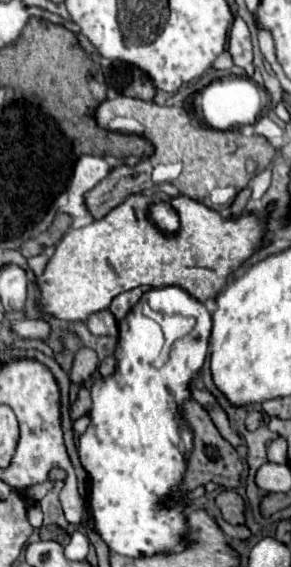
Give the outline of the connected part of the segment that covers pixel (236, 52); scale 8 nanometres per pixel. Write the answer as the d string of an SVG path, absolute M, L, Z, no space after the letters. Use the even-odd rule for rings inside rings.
M236 16L234 26L230 30L230 42L228 42L228 52L234 58L234 64L244 68L248 76L254 74L254 64L252 64L252 38L250 38L250 30L246 26L246 22Z

